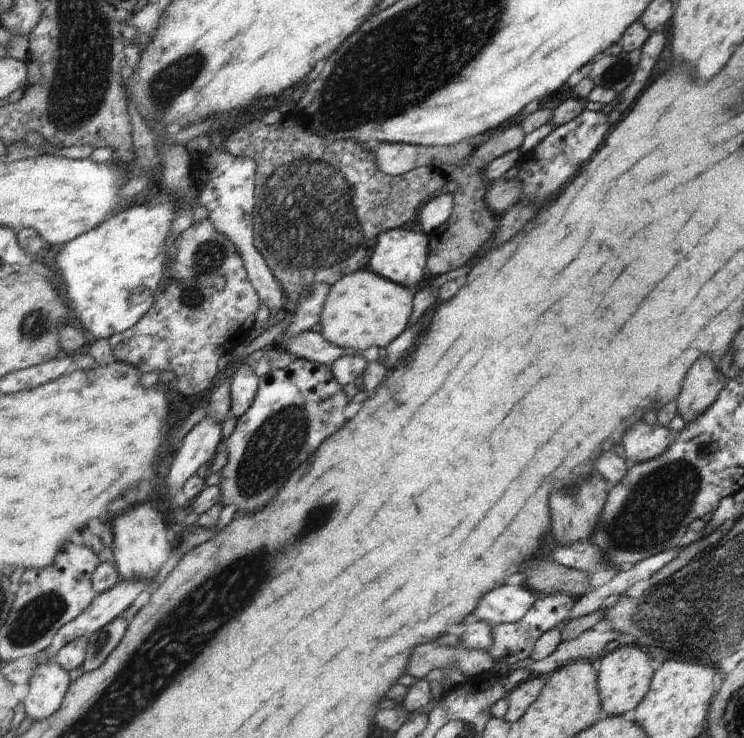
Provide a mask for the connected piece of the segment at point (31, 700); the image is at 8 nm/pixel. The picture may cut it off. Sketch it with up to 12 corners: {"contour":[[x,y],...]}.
{"contour":[[54,659],[39,663],[23,701],[34,722],[61,708],[71,682]]}

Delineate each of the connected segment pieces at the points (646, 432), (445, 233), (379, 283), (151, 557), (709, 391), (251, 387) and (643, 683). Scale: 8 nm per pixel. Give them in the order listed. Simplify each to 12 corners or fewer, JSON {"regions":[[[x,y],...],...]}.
{"regions":[[[637,422],[621,448],[627,462],[665,452],[668,427]],[[519,119],[469,158],[440,164],[458,184],[451,218],[430,234],[440,281],[481,254],[502,214],[487,202],[487,165],[524,145]],[[371,268],[331,287],[321,334],[360,354],[408,328],[417,289]],[[149,502],[113,516],[110,544],[123,579],[151,579],[171,556]],[[699,358],[675,398],[678,416],[694,421],[725,380],[716,361]],[[245,360],[232,376],[230,416],[253,406],[260,377]],[[632,643],[596,664],[602,709],[635,709],[653,676]]]}

